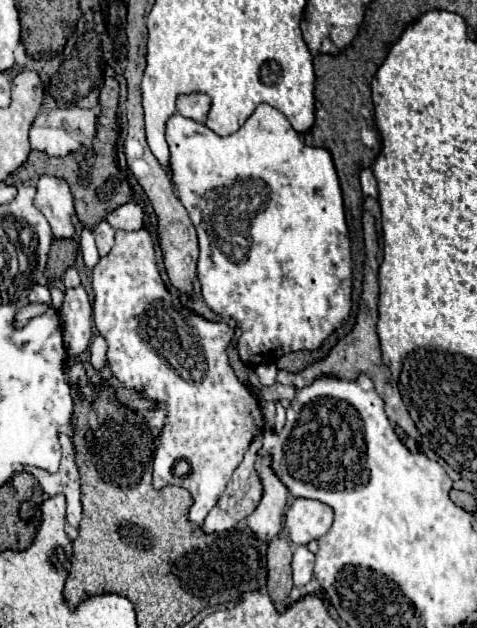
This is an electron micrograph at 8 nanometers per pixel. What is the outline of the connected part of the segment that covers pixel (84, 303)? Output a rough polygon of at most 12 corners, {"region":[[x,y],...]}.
{"region":[[82,286],[64,290],[60,318],[66,352],[92,338],[92,304]]}

